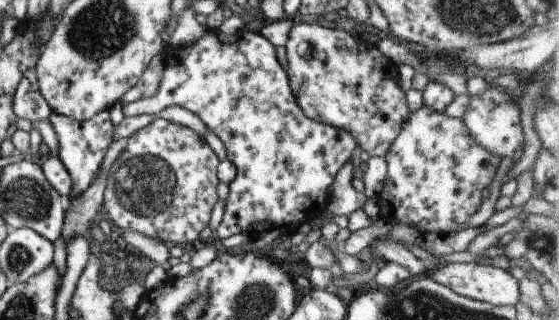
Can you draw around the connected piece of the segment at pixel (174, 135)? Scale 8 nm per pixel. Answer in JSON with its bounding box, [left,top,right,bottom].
[102,118,221,246]

